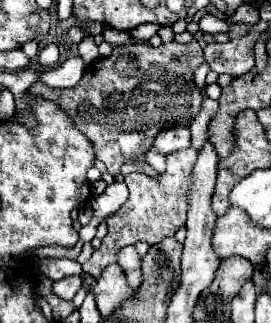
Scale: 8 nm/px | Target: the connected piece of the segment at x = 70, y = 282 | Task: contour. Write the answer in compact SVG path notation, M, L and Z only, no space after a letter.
M72 275L72 277L64 277L60 281L54 283L54 293L66 301L72 301L72 297L78 293L78 289L82 287L82 279L80 275Z

